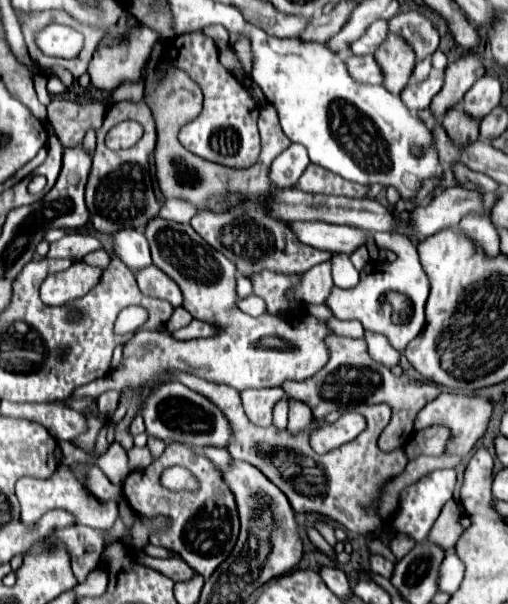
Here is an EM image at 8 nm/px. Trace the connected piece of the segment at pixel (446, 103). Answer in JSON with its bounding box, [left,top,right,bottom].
[430,53,484,121]

